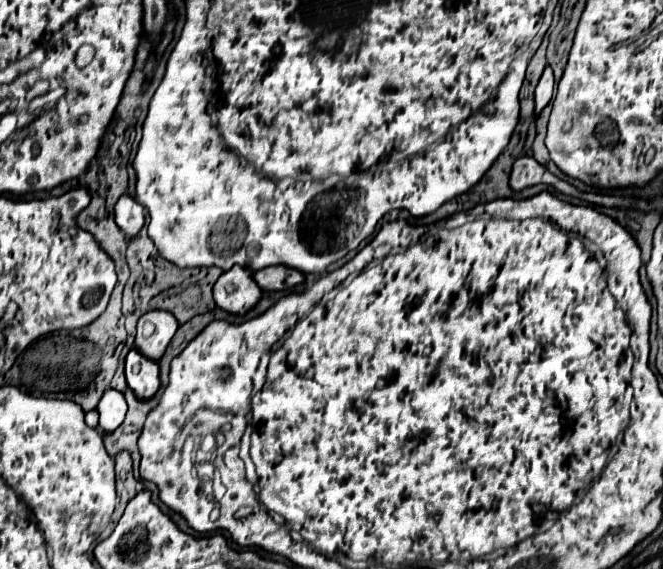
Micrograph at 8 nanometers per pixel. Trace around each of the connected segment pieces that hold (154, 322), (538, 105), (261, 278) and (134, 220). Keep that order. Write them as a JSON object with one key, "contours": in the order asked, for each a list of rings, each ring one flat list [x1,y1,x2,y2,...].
{"contours":[[[151,310,145,312,139,322,137,322,137,338,135,338,135,348,151,358,159,360,171,342,179,322,177,318,167,312,167,310]],[[545,66,543,76,541,76,541,80,537,84,537,90,535,90,535,114,539,114,547,106,547,102,551,100,553,84,555,84,553,70,551,70,551,66]],[[269,266,253,272,253,280,261,290,289,290,303,282,303,274,289,266]],[[123,194,115,204,115,222,127,238,133,238,145,222,145,208,129,194]]]}

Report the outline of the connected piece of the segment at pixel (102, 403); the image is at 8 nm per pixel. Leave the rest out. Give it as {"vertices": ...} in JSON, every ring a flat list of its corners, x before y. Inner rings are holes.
{"vertices":[[113,388,105,390,101,400,99,400,97,412,99,412,99,426,97,426,97,430,113,432,123,422,125,412,127,412,127,402,125,402,123,392,113,390]]}

